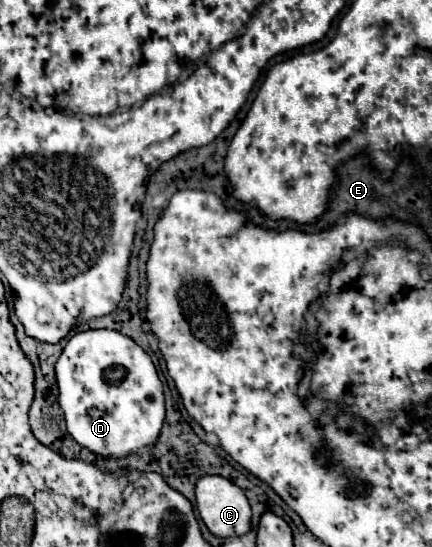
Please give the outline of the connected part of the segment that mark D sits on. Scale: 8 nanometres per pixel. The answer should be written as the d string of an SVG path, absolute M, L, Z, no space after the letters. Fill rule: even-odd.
M88 329L66 343L58 363L58 403L72 439L94 455L120 459L158 441L164 423L164 393L148 353L110 329Z

